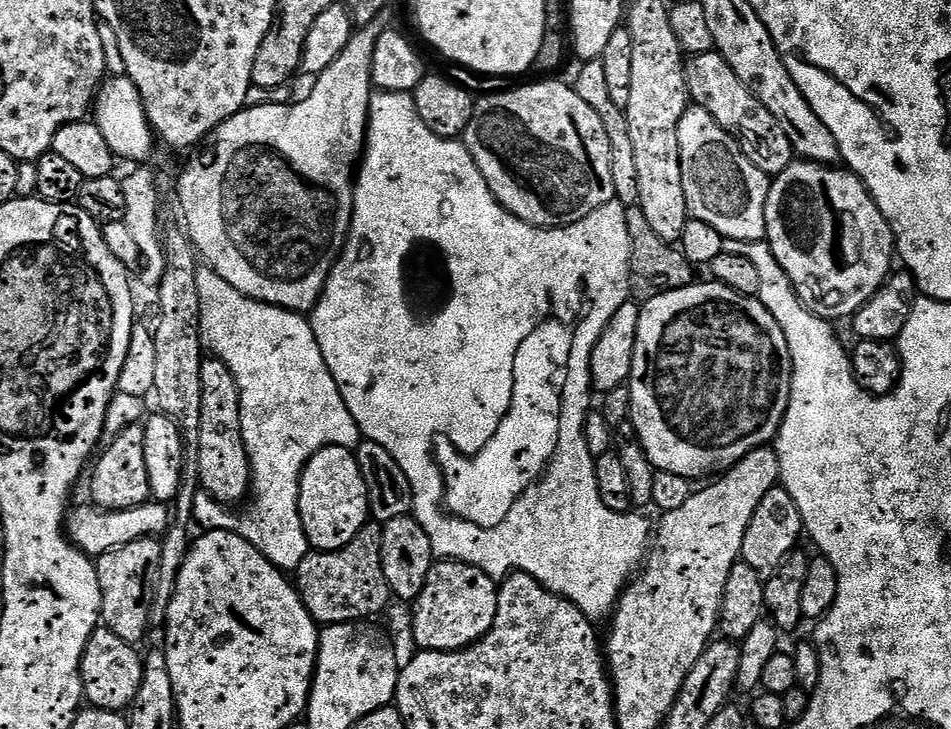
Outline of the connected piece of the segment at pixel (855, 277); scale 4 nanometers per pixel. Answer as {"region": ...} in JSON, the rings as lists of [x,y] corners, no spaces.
{"region":[[[800,160],[799,162],[789,164],[786,170],[782,170],[779,176],[771,181],[768,189],[768,197],[766,198],[764,231],[766,233],[766,243],[772,247],[774,258],[778,258],[782,270],[786,270],[786,274],[792,283],[792,289],[796,291],[798,298],[815,316],[822,316],[829,322],[836,322],[839,316],[845,316],[845,318],[855,316],[861,304],[887,281],[884,279],[887,278],[888,271],[892,268],[892,260],[894,264],[894,257],[896,256],[896,239],[894,238],[894,234],[890,230],[890,226],[886,222],[882,210],[878,210],[874,198],[868,193],[866,186],[860,179],[843,167],[814,164],[810,160]]]}

